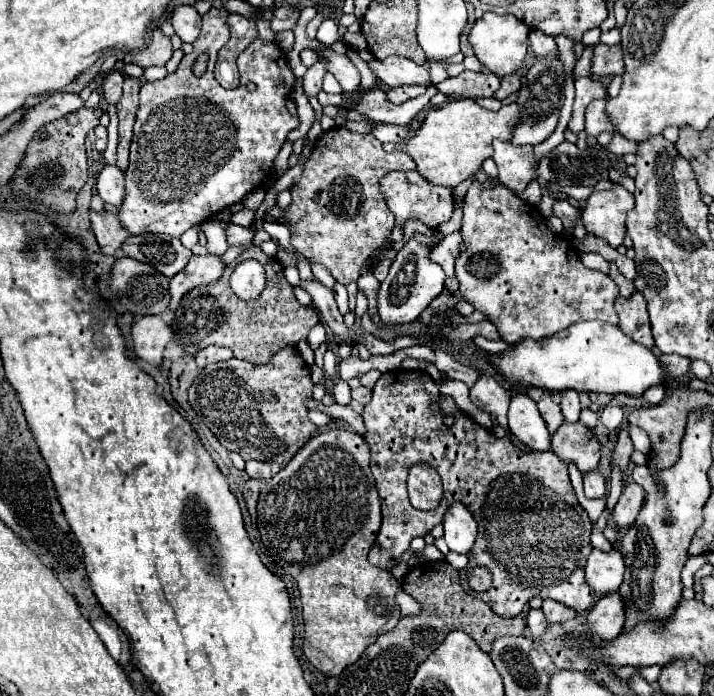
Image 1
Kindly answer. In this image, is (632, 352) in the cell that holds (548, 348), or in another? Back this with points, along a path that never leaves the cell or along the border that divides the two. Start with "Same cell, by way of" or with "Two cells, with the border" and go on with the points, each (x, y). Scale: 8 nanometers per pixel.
Same cell, by way of (590, 356)

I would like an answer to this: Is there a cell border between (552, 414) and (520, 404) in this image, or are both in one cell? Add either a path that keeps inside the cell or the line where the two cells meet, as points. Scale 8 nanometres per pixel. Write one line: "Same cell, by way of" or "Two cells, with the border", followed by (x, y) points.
Two cells, with the border (525, 391), (537, 403), (539, 413), (552, 434)

